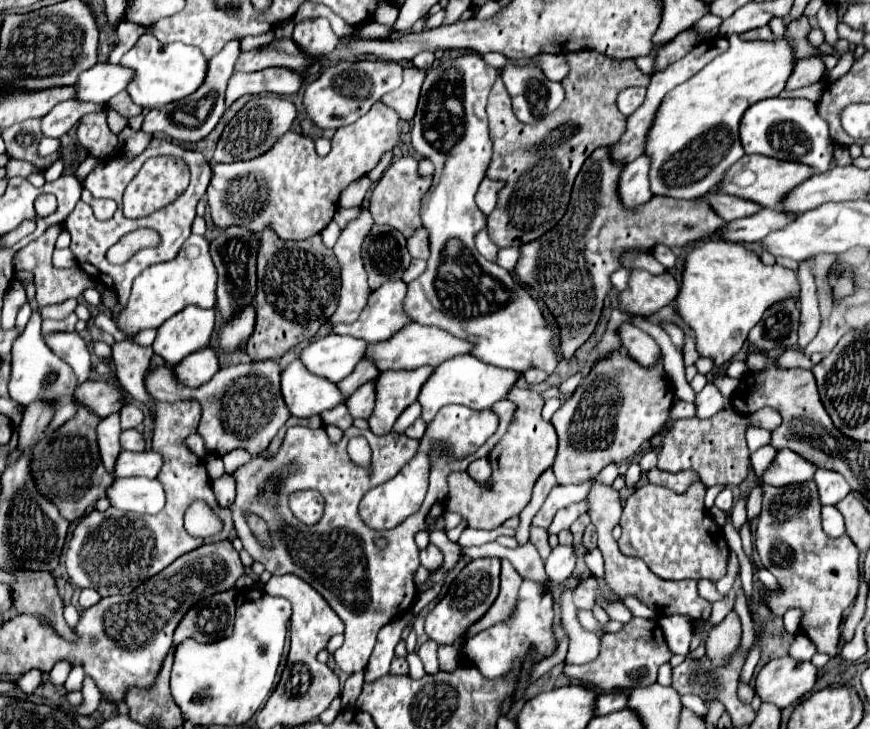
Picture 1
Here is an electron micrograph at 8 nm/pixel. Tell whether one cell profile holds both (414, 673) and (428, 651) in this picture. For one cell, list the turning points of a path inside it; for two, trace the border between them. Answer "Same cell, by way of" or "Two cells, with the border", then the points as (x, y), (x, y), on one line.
Two cells, with the border (417, 652), (418, 656), (421, 658), (421, 661), (423, 662), (426, 674)

